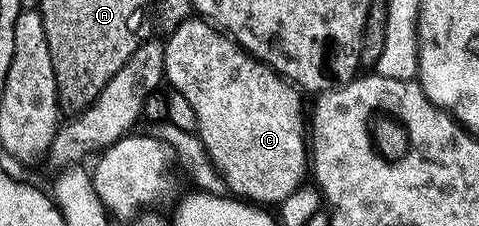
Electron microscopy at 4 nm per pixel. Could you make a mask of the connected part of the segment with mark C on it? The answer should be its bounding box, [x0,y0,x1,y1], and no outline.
[165,17,309,205]

